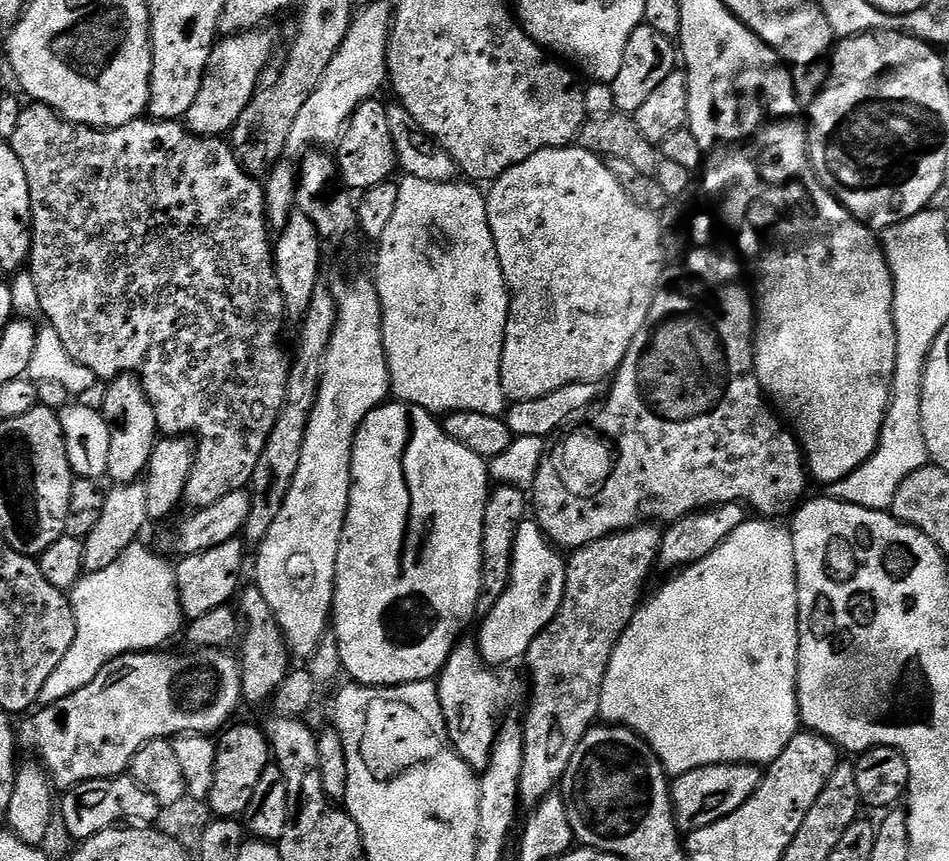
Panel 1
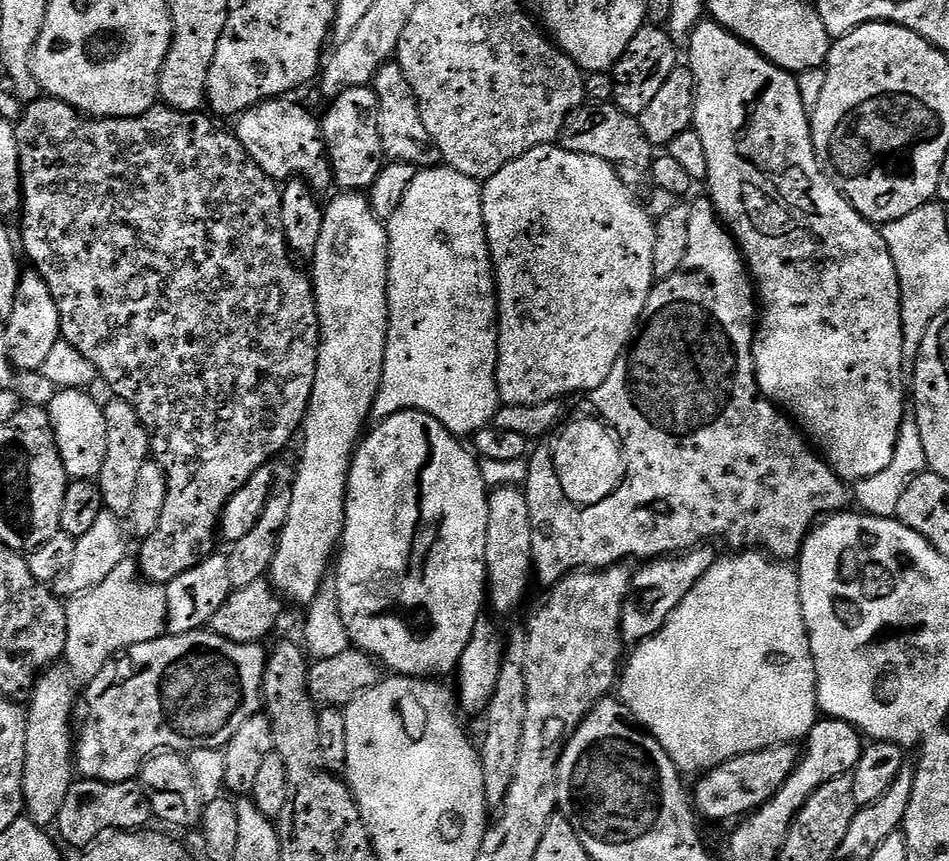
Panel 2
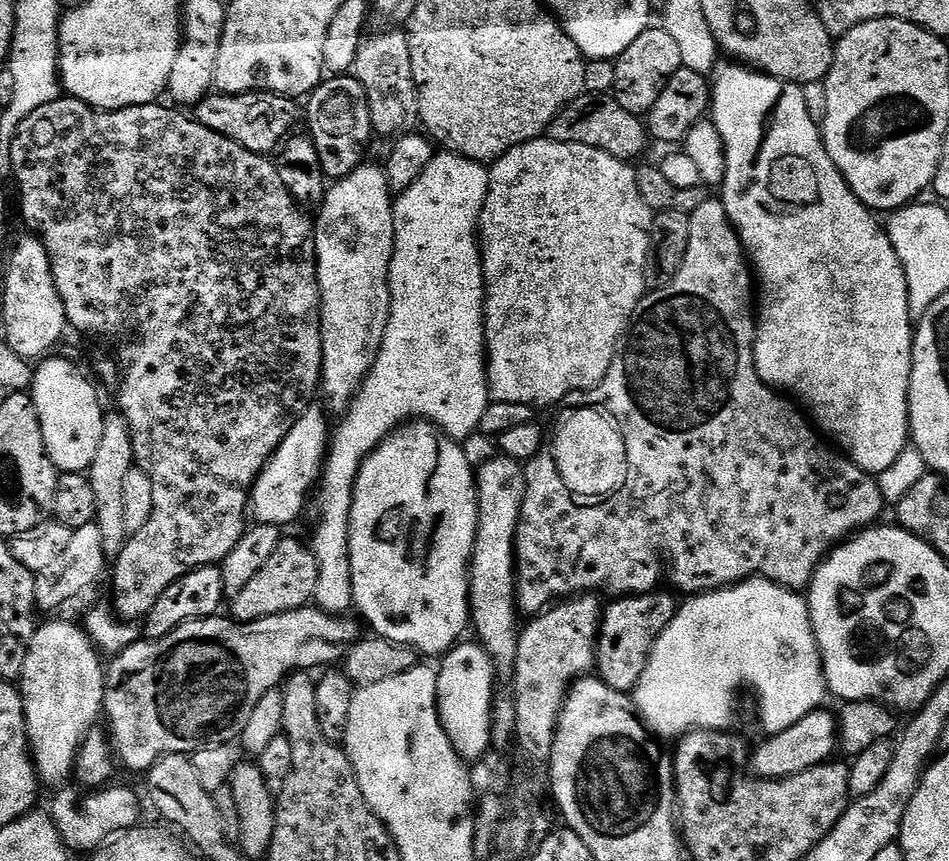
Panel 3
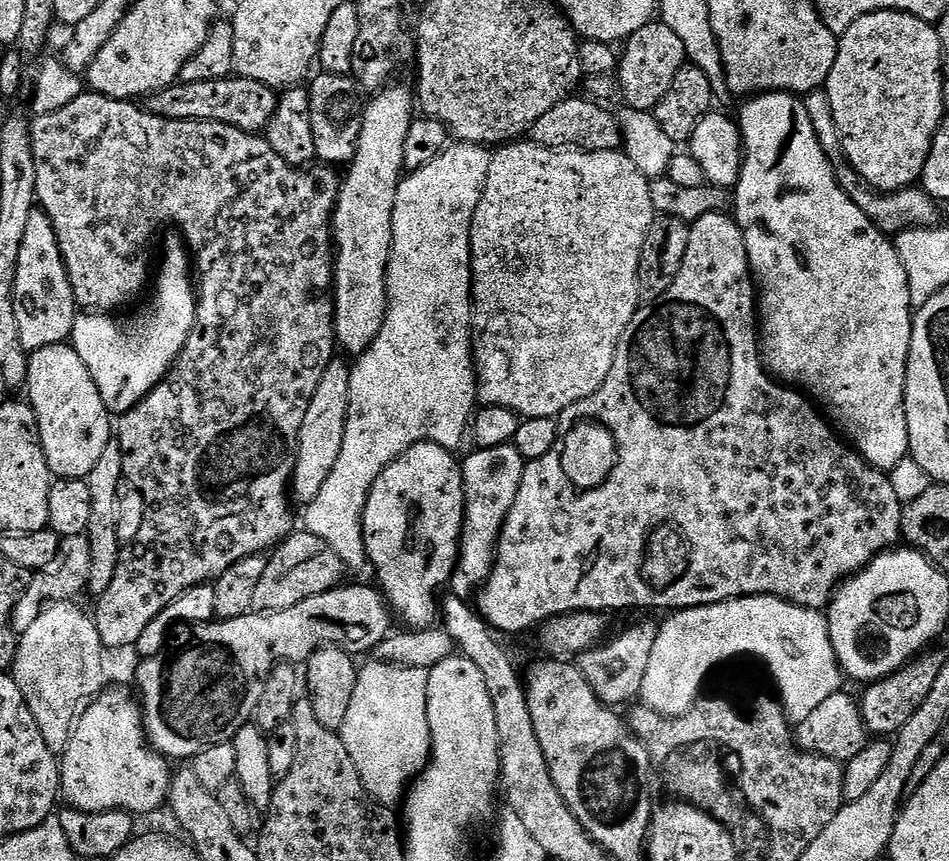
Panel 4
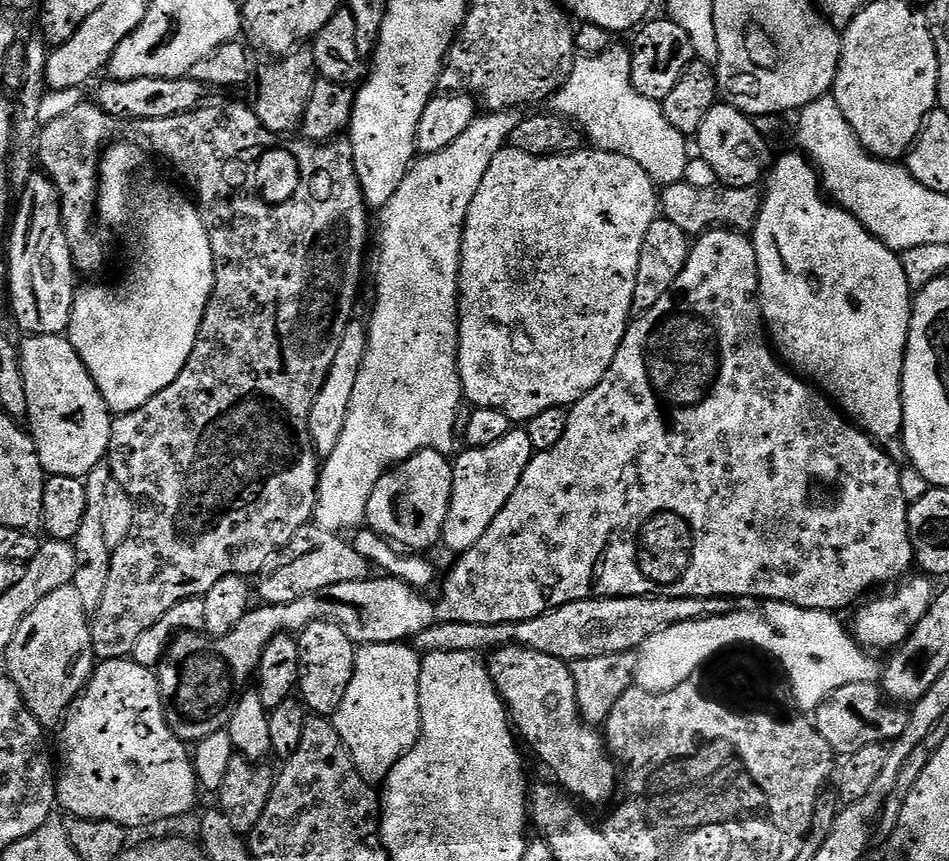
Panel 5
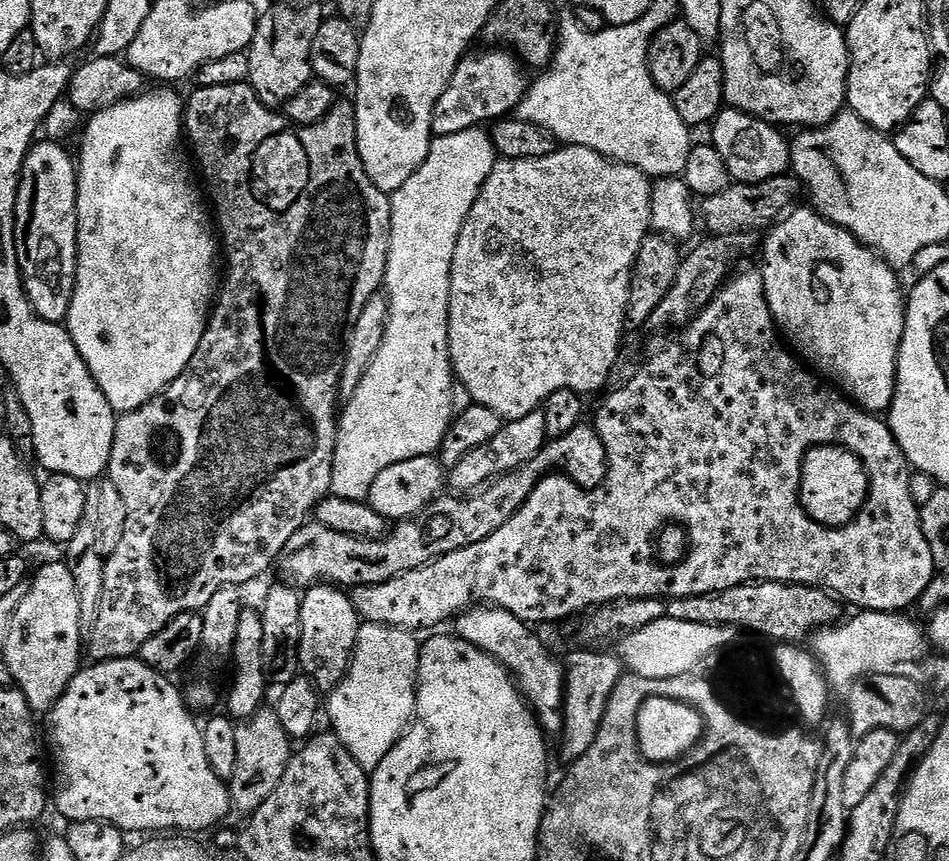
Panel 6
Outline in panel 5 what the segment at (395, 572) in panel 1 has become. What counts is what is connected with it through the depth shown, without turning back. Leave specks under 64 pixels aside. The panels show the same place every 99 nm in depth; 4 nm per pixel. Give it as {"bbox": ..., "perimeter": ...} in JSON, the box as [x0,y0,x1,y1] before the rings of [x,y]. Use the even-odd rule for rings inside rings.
{"bbox":[367,450,452,554],"perimeter":[[[426,450],[397,464],[370,494],[367,527],[404,550],[420,554],[441,543],[452,493],[452,465],[441,452]]]}

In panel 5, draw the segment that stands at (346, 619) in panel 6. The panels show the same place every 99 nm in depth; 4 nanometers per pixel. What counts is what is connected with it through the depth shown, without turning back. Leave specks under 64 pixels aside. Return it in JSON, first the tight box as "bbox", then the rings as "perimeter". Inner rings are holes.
{"bbox":[298,620,357,718],"perimeter":[[[315,620],[298,633],[300,645],[300,683],[298,696],[309,713],[325,718],[335,717],[342,698],[346,698],[346,686],[354,678],[354,662],[357,645],[339,625],[328,620]]]}

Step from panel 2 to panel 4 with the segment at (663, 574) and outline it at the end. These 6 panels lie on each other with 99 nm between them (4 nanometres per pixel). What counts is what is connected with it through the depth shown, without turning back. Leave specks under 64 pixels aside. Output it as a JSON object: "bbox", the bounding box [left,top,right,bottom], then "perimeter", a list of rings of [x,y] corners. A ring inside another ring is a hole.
{"bbox":[580,620,659,706],"perimeter":[[[644,620],[641,624],[626,629],[621,636],[613,635],[600,647],[580,653],[580,672],[586,682],[590,682],[590,690],[594,690],[601,702],[609,706],[621,706],[620,704],[626,703],[631,696],[640,696],[642,682],[646,682],[646,670],[650,666],[650,650],[654,650],[654,642],[659,633],[659,627],[655,623],[652,625],[650,621]]]}

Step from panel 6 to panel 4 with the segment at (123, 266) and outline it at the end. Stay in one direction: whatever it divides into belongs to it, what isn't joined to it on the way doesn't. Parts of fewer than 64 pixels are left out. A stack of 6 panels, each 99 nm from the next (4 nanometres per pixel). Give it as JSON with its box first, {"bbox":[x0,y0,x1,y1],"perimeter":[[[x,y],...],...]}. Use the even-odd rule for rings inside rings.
{"bbox":[70,235,197,413],"perimeter":[[[179,235],[172,236],[164,244],[164,261],[160,264],[160,273],[155,273],[156,293],[145,312],[132,316],[129,320],[115,320],[112,314],[80,314],[76,317],[76,325],[72,328],[70,346],[86,362],[94,382],[98,386],[98,394],[102,394],[102,402],[109,413],[129,412],[139,400],[144,400],[155,384],[160,383],[168,375],[168,369],[175,364],[184,348],[186,338],[192,332],[196,321],[197,289],[194,287],[194,272],[190,267],[190,252],[185,241]]]}

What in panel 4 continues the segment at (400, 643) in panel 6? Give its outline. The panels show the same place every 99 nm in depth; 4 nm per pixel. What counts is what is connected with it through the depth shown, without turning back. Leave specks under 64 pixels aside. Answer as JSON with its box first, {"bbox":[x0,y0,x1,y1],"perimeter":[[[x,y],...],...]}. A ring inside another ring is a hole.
{"bbox":[339,663,432,806],"perimeter":[[[371,663],[357,671],[354,698],[350,698],[350,710],[339,733],[354,766],[358,766],[362,786],[378,803],[396,806],[432,755],[426,714],[428,669]]]}

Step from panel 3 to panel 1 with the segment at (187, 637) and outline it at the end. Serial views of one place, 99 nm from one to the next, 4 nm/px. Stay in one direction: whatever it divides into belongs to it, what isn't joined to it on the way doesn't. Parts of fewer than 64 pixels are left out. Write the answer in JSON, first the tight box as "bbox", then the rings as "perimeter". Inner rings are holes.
{"bbox":[18,648,244,790],"perimeter":[[[198,648],[187,651],[188,652],[180,652],[177,656],[167,656],[167,651],[164,650],[130,652],[127,656],[120,656],[118,659],[110,661],[109,664],[97,674],[94,678],[94,682],[82,686],[82,690],[78,690],[74,694],[62,698],[56,704],[49,704],[41,707],[35,714],[29,715],[27,719],[25,719],[29,720],[26,721],[24,725],[19,725],[18,728],[19,747],[23,749],[23,751],[25,748],[28,752],[37,752],[37,754],[40,755],[37,756],[39,763],[44,765],[44,771],[52,777],[53,785],[55,785],[57,789],[67,790],[69,788],[75,788],[78,784],[90,782],[91,780],[112,780],[116,776],[125,775],[132,767],[134,754],[138,754],[138,750],[142,750],[142,746],[146,746],[152,740],[167,740],[169,738],[179,738],[181,736],[207,736],[209,734],[219,733],[221,729],[233,719],[231,716],[235,714],[236,707],[242,704],[244,691],[242,690],[242,682],[240,681],[239,659],[237,659],[231,651],[223,648]]]}

